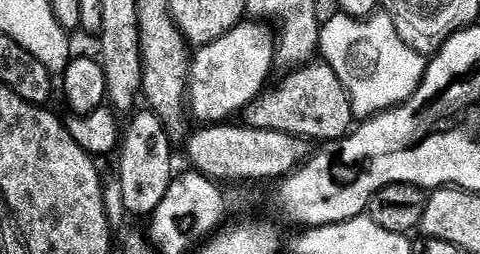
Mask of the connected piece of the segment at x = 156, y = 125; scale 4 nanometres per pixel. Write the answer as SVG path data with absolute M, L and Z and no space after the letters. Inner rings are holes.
M135 112L129 118L130 126L127 129L125 126L120 148L116 153L116 158L118 157L116 180L120 183L120 192L124 194L124 207L127 214L131 218L145 217L146 219L160 207L170 182L176 176L176 169L174 169L174 157L170 154L172 142L166 131L166 124L154 112L145 112Z

